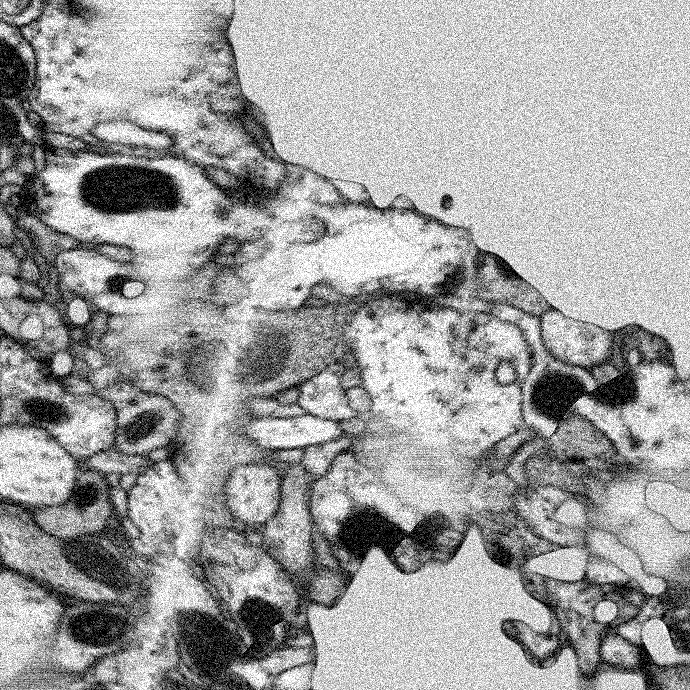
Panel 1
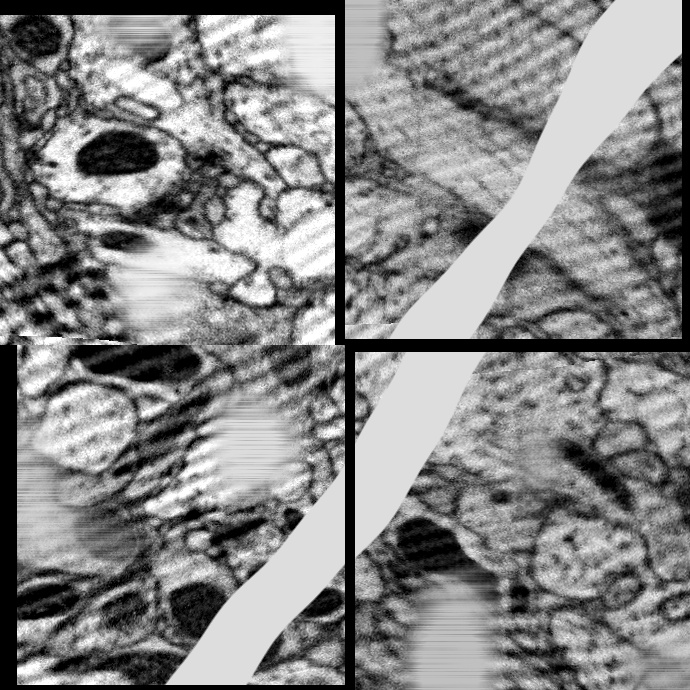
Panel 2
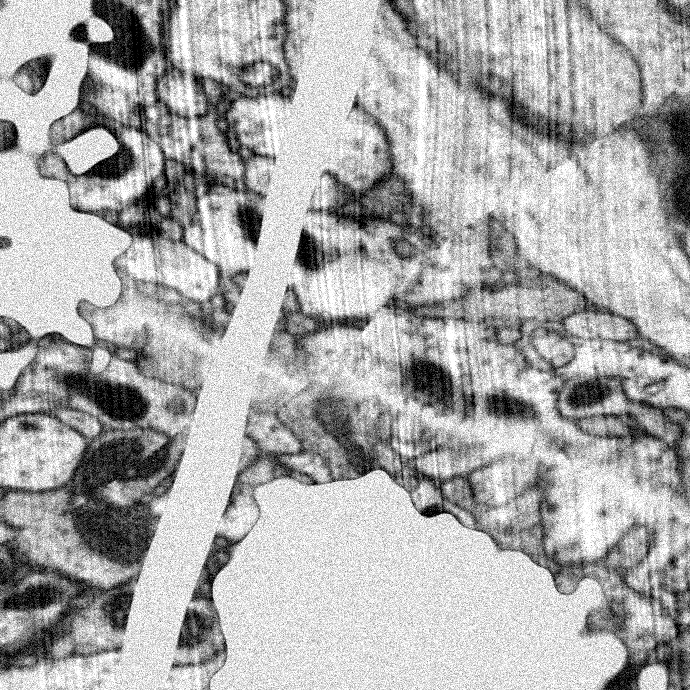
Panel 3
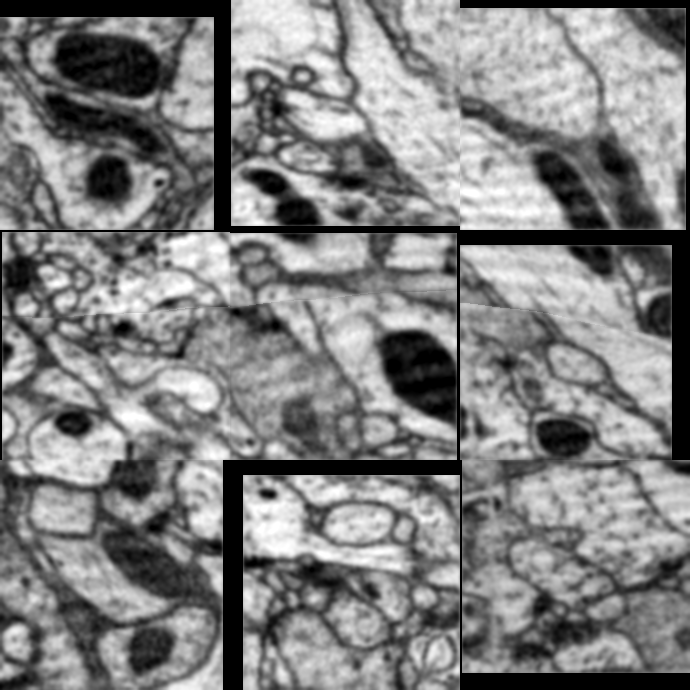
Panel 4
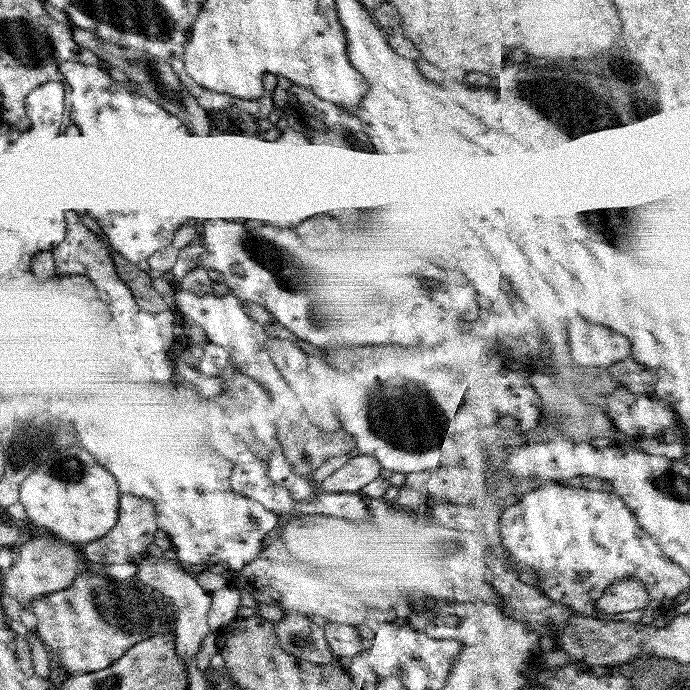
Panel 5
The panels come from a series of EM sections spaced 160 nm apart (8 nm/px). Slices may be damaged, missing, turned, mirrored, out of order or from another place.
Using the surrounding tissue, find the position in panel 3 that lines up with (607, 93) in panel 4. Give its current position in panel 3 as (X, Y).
(639, 73)

